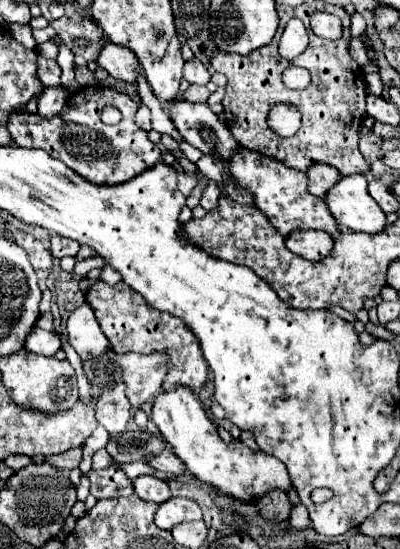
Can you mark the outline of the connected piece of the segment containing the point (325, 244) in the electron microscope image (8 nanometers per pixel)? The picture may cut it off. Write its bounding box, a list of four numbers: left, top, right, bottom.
[286,230,334,260]

